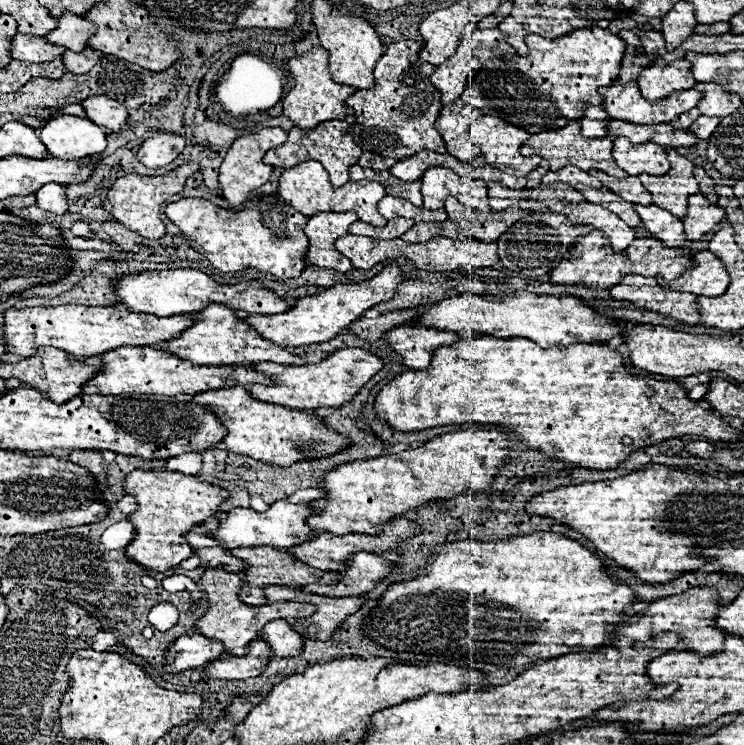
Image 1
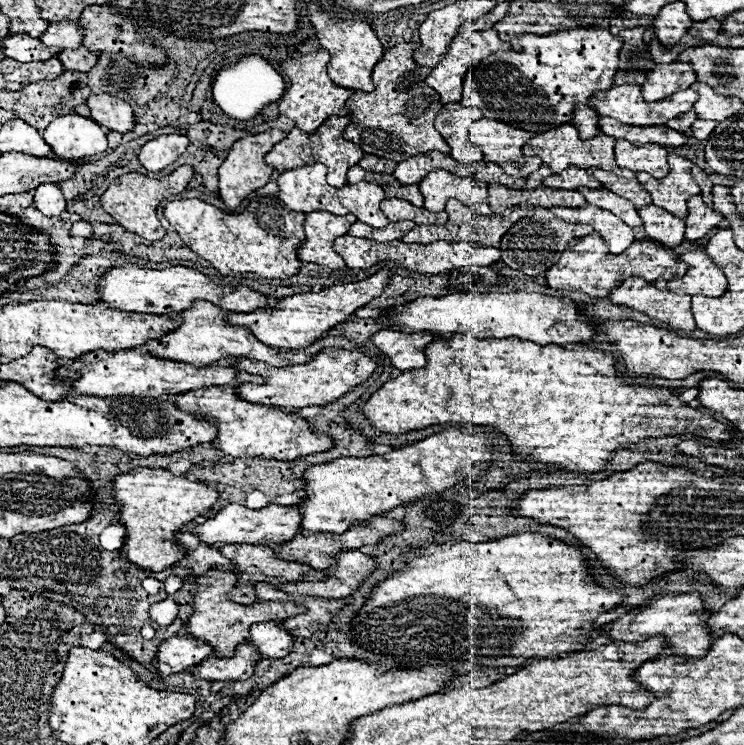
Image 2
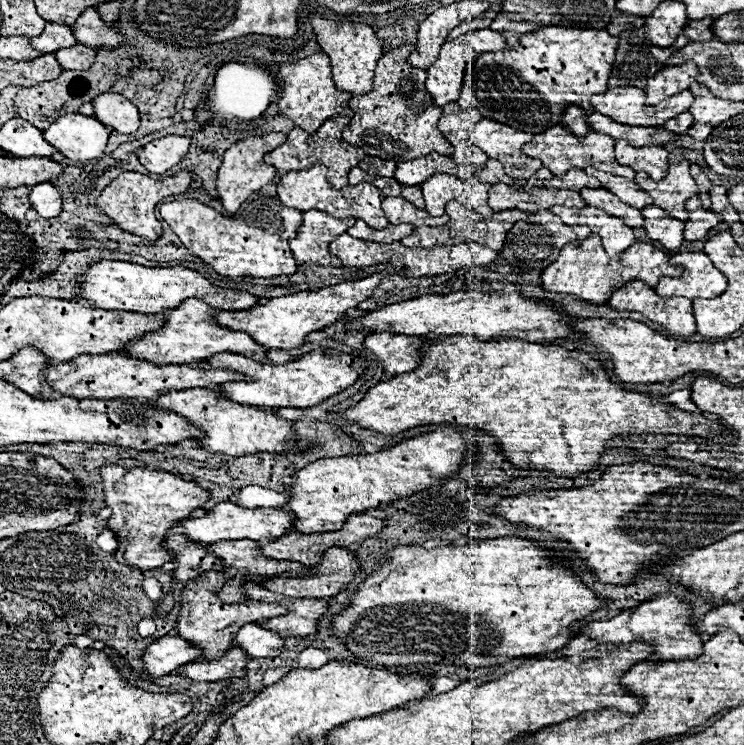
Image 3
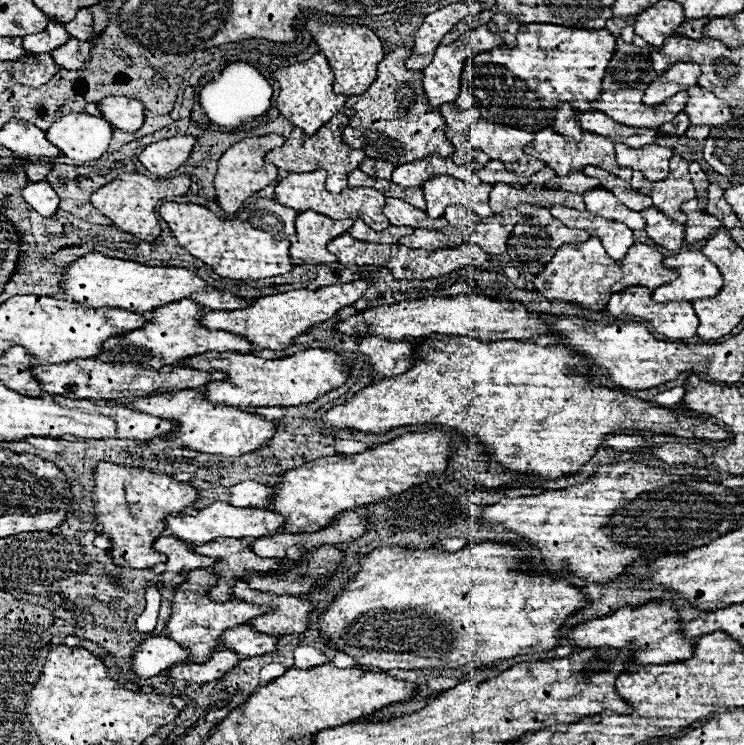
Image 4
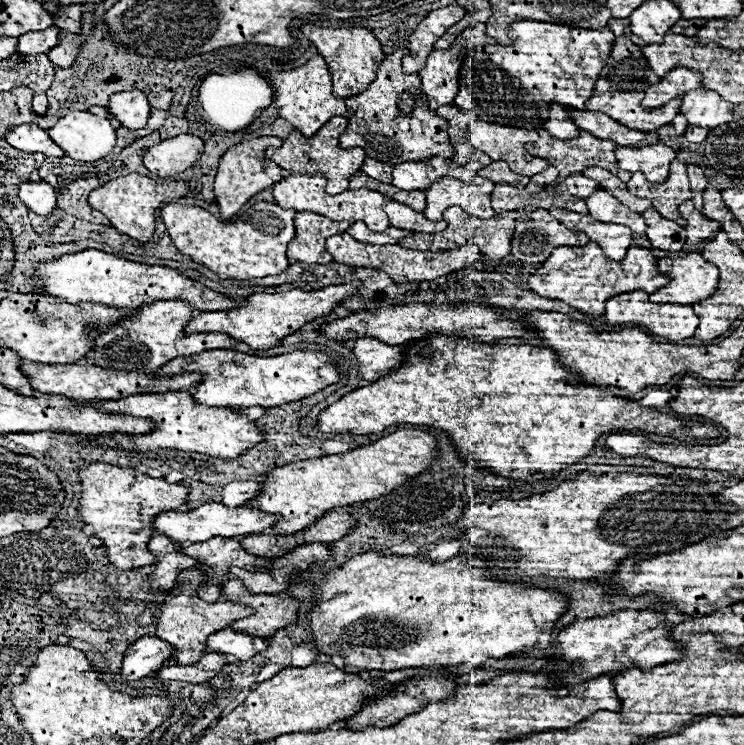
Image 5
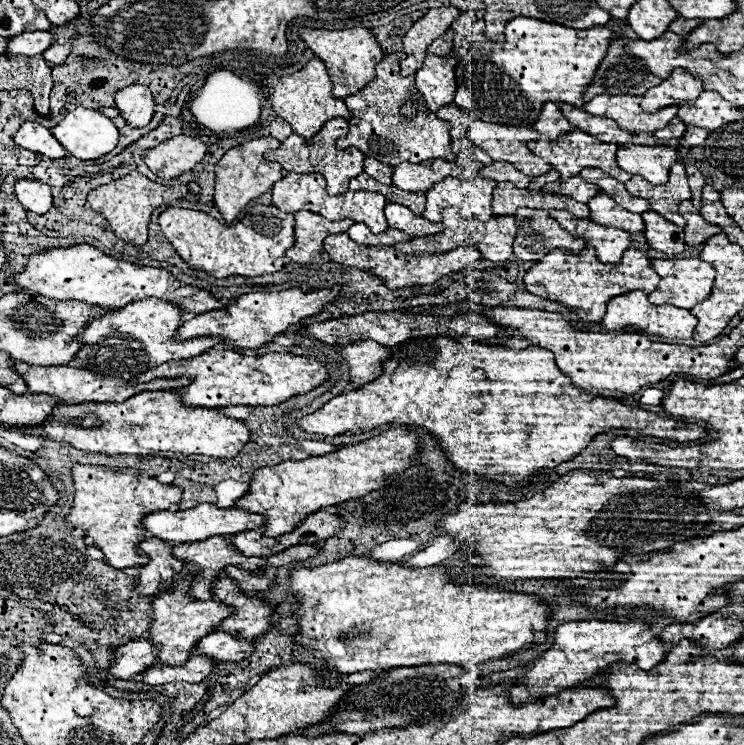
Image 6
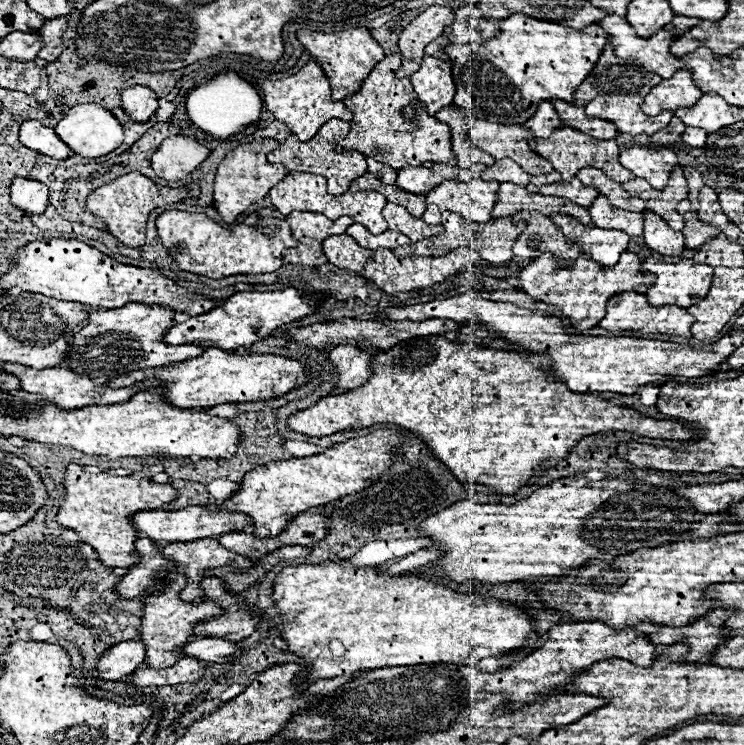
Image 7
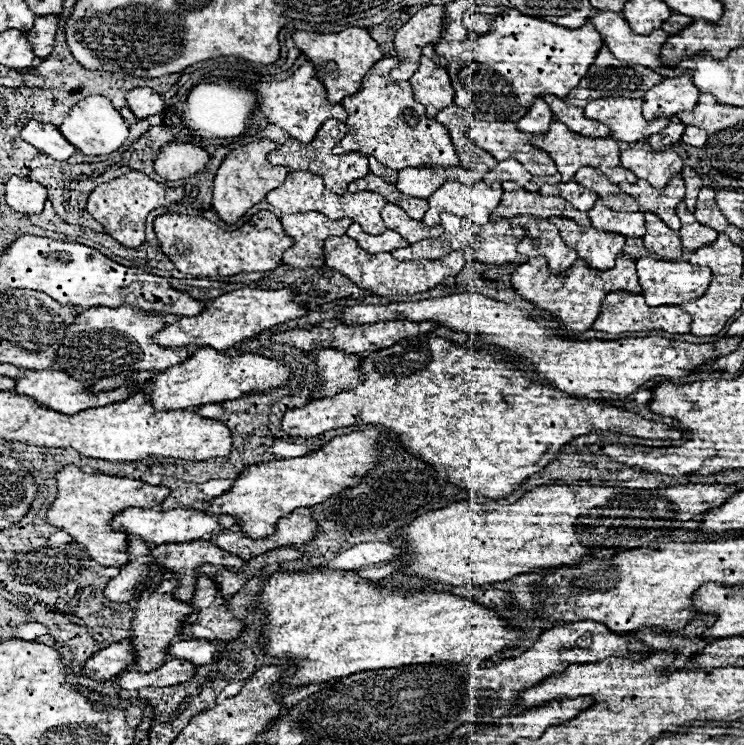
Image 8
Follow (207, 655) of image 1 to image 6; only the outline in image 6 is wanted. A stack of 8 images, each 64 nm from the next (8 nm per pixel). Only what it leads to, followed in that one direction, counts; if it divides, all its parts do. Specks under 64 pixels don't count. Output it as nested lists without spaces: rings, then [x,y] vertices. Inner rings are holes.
[[[146,638],[132,640],[116,648],[114,660],[110,662],[110,668],[106,670],[106,676],[114,676],[118,680],[132,680],[140,672],[152,668],[156,656],[158,656],[156,648]]]

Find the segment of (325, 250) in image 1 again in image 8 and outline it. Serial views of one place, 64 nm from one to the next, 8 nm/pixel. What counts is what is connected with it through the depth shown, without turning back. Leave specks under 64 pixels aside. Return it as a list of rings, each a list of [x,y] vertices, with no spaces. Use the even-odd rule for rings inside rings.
[[[320,212],[284,214],[280,218],[294,244],[284,252],[282,262],[292,268],[320,268],[324,266],[324,240],[330,236],[344,236],[352,220],[328,220]]]

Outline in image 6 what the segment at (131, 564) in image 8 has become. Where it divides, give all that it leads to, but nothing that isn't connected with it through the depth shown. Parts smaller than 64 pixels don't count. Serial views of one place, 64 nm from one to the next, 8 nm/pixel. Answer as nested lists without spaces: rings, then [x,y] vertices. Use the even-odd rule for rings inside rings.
[[[146,538],[140,544],[140,548],[150,556],[150,562],[140,566],[140,574],[136,576],[134,590],[144,596],[154,596],[154,594],[158,594],[156,590],[160,590],[164,584],[168,584],[170,578],[182,570],[184,562],[180,564],[180,560],[176,560],[170,554],[172,546],[166,544],[164,540]]]

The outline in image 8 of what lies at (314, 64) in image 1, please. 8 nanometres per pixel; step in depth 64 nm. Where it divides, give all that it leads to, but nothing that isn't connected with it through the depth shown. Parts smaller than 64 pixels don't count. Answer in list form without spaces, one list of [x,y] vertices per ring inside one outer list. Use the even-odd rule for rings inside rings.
[[[304,62],[290,78],[282,82],[260,82],[254,86],[254,92],[258,96],[258,108],[260,112],[268,118],[270,124],[282,128],[284,132],[290,134],[290,138],[308,144],[314,140],[318,128],[324,124],[324,120],[336,118],[340,122],[346,122],[348,114],[342,108],[342,104],[330,104],[326,100],[324,84],[316,80],[314,76],[314,66],[310,62]]]

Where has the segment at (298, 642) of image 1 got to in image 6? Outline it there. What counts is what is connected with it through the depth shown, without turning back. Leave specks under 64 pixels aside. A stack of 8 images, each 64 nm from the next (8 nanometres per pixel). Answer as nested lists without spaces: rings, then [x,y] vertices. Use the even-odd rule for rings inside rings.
[[[212,632],[196,644],[196,654],[208,656],[216,662],[240,662],[252,654],[254,646],[246,638],[236,638],[226,632]]]

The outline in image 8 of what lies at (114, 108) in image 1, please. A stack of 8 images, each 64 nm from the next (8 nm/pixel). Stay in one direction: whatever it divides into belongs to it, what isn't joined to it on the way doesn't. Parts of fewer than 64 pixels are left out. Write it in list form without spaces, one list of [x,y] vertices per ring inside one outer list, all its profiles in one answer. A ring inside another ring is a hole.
[[[134,88],[126,94],[126,100],[128,108],[134,112],[136,118],[148,118],[154,114],[162,114],[166,110],[162,96],[152,88]]]

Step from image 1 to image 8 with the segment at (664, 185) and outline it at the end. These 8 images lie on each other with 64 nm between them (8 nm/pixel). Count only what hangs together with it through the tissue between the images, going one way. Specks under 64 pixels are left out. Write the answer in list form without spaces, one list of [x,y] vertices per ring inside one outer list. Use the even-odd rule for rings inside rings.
[[[676,176],[672,182],[668,182],[668,188],[662,188],[656,192],[650,184],[644,184],[644,180],[638,180],[636,184],[620,184],[620,190],[630,194],[640,202],[640,212],[670,212],[674,210],[682,198],[684,198],[684,180]]]

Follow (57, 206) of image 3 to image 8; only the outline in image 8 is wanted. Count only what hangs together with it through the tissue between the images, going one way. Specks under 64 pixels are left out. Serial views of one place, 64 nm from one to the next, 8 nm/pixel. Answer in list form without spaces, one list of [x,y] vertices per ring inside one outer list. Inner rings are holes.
[[[12,176],[6,184],[6,202],[14,212],[40,214],[46,202],[46,188],[38,182]]]

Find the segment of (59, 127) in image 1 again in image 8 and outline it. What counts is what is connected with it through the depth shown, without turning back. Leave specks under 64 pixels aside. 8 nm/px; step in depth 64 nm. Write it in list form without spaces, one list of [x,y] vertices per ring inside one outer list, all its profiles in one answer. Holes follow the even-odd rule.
[[[88,96],[80,100],[68,114],[68,118],[60,124],[60,132],[66,136],[70,144],[74,144],[86,156],[102,156],[118,150],[128,140],[128,124],[120,116],[120,112],[108,104],[104,96]]]

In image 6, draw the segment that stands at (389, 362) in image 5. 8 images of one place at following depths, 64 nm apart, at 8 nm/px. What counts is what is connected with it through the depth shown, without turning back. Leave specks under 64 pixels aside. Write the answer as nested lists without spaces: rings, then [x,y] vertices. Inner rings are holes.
[[[364,340],[350,346],[344,346],[340,350],[340,356],[344,364],[348,366],[348,380],[352,386],[362,386],[366,382],[372,382],[380,376],[380,362],[392,356],[392,350],[386,350],[384,346]]]

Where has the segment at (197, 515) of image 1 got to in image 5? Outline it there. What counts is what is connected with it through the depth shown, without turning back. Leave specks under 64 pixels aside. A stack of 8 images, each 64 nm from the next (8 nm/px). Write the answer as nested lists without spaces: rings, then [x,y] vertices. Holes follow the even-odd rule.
[[[94,462],[86,468],[80,468],[78,478],[80,478],[82,494],[80,494],[80,504],[76,508],[76,512],[78,512],[76,518],[80,518],[80,522],[84,522],[84,524],[94,526],[94,536],[102,540],[102,546],[106,548],[106,556],[110,558],[110,562],[120,570],[134,570],[134,568],[154,564],[156,558],[146,548],[146,544],[154,532],[152,518],[158,516],[160,512],[182,506],[186,502],[188,488],[182,484],[168,484],[164,478],[152,478],[148,474],[140,474],[134,468],[120,468],[120,466],[112,466],[112,464],[104,464],[104,462]]]

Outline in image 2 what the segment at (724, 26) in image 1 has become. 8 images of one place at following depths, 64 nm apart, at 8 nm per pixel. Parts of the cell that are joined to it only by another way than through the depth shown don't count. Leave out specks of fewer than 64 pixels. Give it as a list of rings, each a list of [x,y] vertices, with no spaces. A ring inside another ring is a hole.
[[[710,18],[704,22],[692,22],[692,26],[688,28],[688,34],[698,40],[712,42],[720,34],[720,22],[716,18]]]

